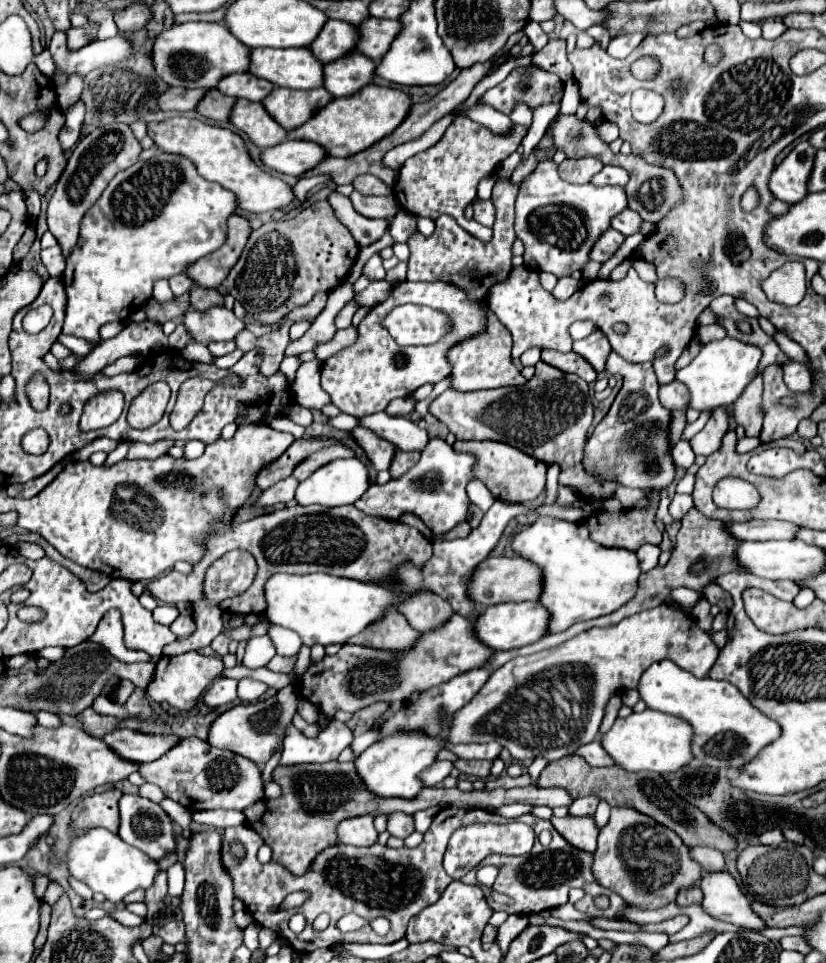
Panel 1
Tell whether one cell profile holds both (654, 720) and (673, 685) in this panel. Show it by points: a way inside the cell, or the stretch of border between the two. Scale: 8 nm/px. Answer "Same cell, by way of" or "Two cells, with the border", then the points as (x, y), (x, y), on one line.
Two cells, with the border (648, 708), (679, 717), (692, 726), (691, 752), (693, 758)

